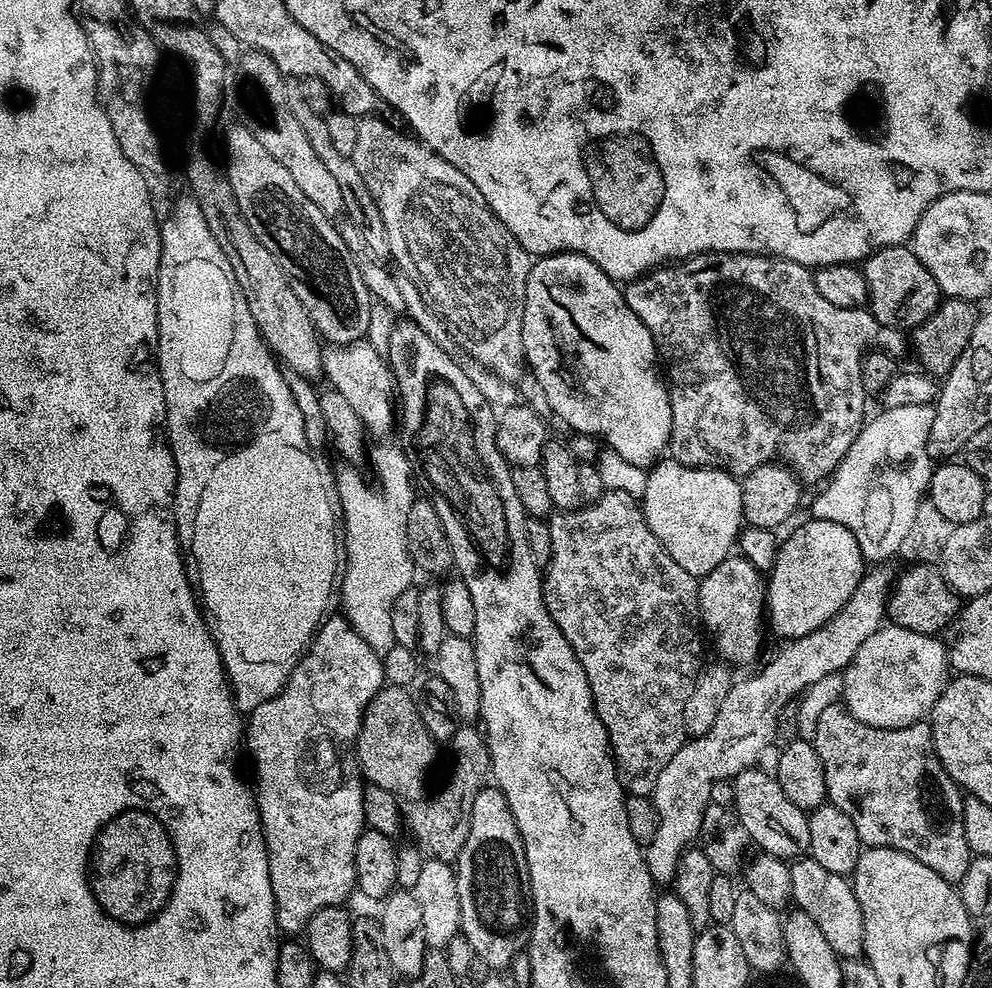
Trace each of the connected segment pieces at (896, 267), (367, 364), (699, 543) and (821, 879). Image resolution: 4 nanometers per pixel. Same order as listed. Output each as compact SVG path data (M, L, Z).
M895 244L893 248L879 248L867 260L863 261L862 271L868 287L867 307L878 318L878 322L887 328L914 330L942 303L942 293L938 282L918 262L911 247Z
M367 339L359 340L353 344L328 344L322 354L322 376L331 387L343 394L346 402L350 402L354 414L364 424L369 433L376 438L384 438L396 420L396 408L392 405L394 398L394 375L388 362L380 351Z
M664 458L651 465L647 473L642 507L650 530L656 535L660 545L668 551L670 558L674 558L674 562L678 562L678 566L682 566L682 570L690 575L703 578L710 574L710 570L714 570L714 566L727 560L737 547L738 537L745 523L743 493L741 481L725 469L691 468L671 458Z
M797 858L791 861L790 882L792 883L791 901L822 929L826 942L830 942L835 952L844 960L855 960L864 955L864 919L862 906L858 906L856 891L848 876L830 874L826 866L810 858Z

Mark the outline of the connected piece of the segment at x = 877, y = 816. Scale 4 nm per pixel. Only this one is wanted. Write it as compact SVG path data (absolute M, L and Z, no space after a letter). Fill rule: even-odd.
M837 702L826 706L826 711L818 718L818 730L814 730L814 738L811 742L818 750L818 758L822 758L824 763L828 800L834 806L838 806L838 810L842 810L842 814L848 815L850 822L854 822L854 830L858 830L858 838L861 845L870 848L902 850L906 854L918 858L918 862L923 862L925 866L930 866L930 870L934 870L934 874L942 874L942 878L953 882L958 882L962 878L962 874L966 874L966 866L972 861L973 857L966 842L966 826L964 825L964 801L966 796L962 789L952 781L950 774L946 774L946 770L934 750L931 723L921 722L911 724L905 728L875 728L874 726L866 726L866 722L858 722L858 718L851 716L843 703Z

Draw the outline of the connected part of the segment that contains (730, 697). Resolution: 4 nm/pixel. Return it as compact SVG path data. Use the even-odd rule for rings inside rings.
M888 572L865 575L858 586L854 586L854 594L846 598L846 606L842 606L828 623L810 634L787 641L783 645L785 648L761 672L745 680L737 679L722 701L722 710L718 710L714 726L710 726L704 736L685 742L678 754L662 766L662 774L658 774L650 797L658 814L658 834L644 853L646 866L657 885L668 886L675 881L680 856L700 836L703 812L712 799L716 781L731 781L739 772L757 767L759 760L756 759L768 747L773 747L774 726L778 714L782 714L782 706L793 703L805 688L826 678L826 674L843 673L854 654L858 654L858 646L882 627L893 580L893 573Z

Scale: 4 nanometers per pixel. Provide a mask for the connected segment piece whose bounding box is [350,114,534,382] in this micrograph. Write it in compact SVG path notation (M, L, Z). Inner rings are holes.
M376 114L361 116L355 121L356 137L352 140L350 155L352 164L358 166L358 174L362 174L362 182L366 182L366 190L370 190L382 214L391 259L396 259L399 271L408 276L410 282L427 297L431 307L463 348L465 344L463 355L467 359L476 361L498 378L519 381L526 372L522 314L533 257L517 240L504 240L504 224L490 210L478 186L474 186L474 182L470 182L462 170L450 166L450 162L425 148L407 131L399 132L394 125L378 117Z

